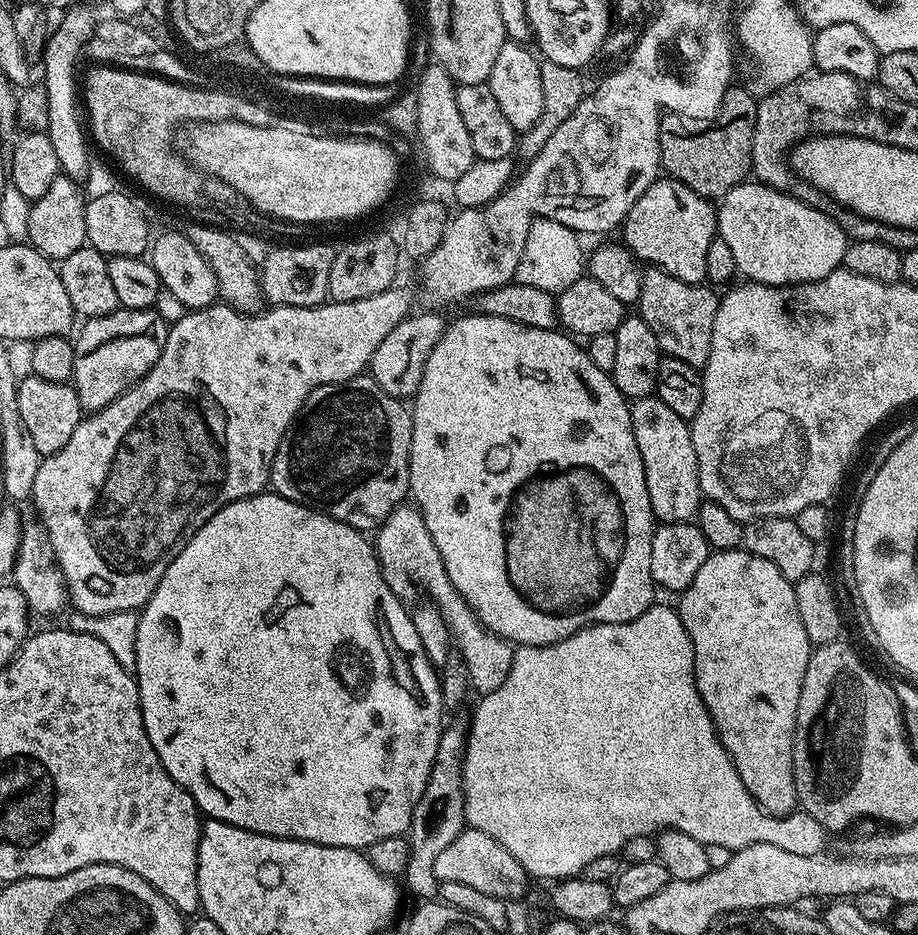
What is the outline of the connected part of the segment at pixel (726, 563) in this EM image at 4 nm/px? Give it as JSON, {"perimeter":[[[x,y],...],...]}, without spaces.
{"perimeter":[[[743,547],[725,552],[709,551],[706,562],[698,566],[698,574],[694,574],[694,582],[679,593],[678,611],[682,618],[682,626],[686,626],[686,634],[690,634],[690,642],[694,646],[694,682],[698,686],[698,694],[714,722],[717,734],[720,735],[722,746],[730,754],[746,790],[766,809],[772,816],[787,816],[797,811],[796,783],[792,769],[792,749],[796,739],[796,715],[798,714],[798,698],[802,694],[802,678],[806,678],[806,666],[810,662],[814,645],[810,638],[806,638],[806,629],[802,627],[802,618],[798,618],[798,602],[793,581],[787,580],[774,566],[774,562],[766,562],[766,558],[758,558],[758,554],[750,554]]]}

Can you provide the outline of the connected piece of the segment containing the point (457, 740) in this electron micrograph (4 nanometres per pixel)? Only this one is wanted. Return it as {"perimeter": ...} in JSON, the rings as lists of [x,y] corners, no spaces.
{"perimeter":[[[456,720],[445,723],[438,738],[438,754],[434,758],[434,766],[430,770],[430,778],[426,790],[422,790],[422,798],[412,812],[412,824],[409,826],[406,839],[408,841],[408,861],[402,873],[403,887],[413,892],[424,902],[433,899],[430,891],[437,883],[434,874],[434,861],[458,834],[466,827],[464,818],[464,759],[468,745],[469,721]]]}

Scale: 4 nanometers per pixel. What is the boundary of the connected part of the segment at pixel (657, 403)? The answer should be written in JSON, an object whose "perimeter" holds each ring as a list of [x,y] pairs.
{"perimeter":[[[654,394],[635,397],[630,407],[638,454],[642,454],[642,466],[646,470],[646,490],[650,494],[653,517],[660,524],[691,521],[701,506],[702,493],[689,421],[678,418],[678,414]]]}

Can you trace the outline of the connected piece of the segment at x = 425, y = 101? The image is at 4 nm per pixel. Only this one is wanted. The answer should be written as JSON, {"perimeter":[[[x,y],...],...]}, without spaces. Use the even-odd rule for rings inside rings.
{"perimeter":[[[435,62],[429,64],[429,68],[421,76],[418,76],[418,83],[420,83],[420,128],[424,135],[424,143],[427,144],[428,155],[432,159],[432,164],[435,164],[435,169],[431,175],[455,181],[462,178],[462,174],[466,174],[466,170],[470,170],[470,166],[477,161],[474,154],[474,142],[470,142],[470,134],[466,131],[466,125],[462,123],[462,114],[458,114],[458,106],[456,105],[458,85],[456,81],[442,65]]]}

